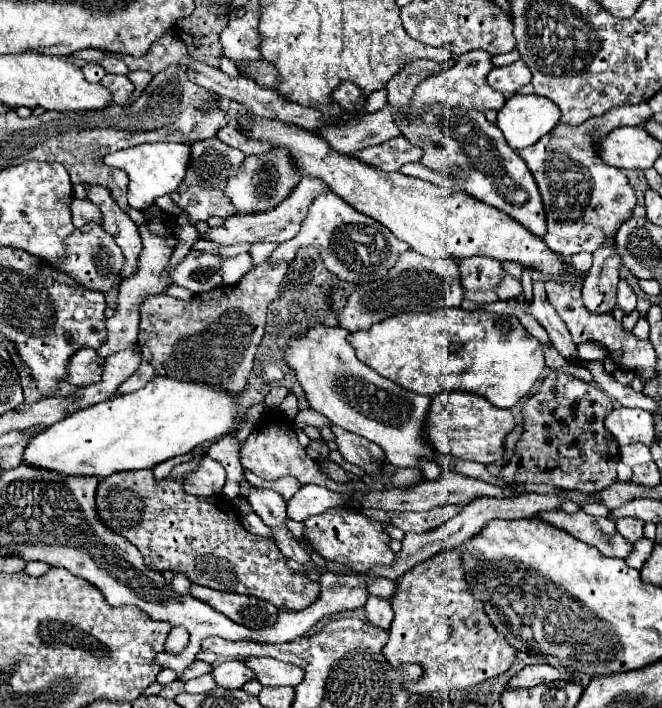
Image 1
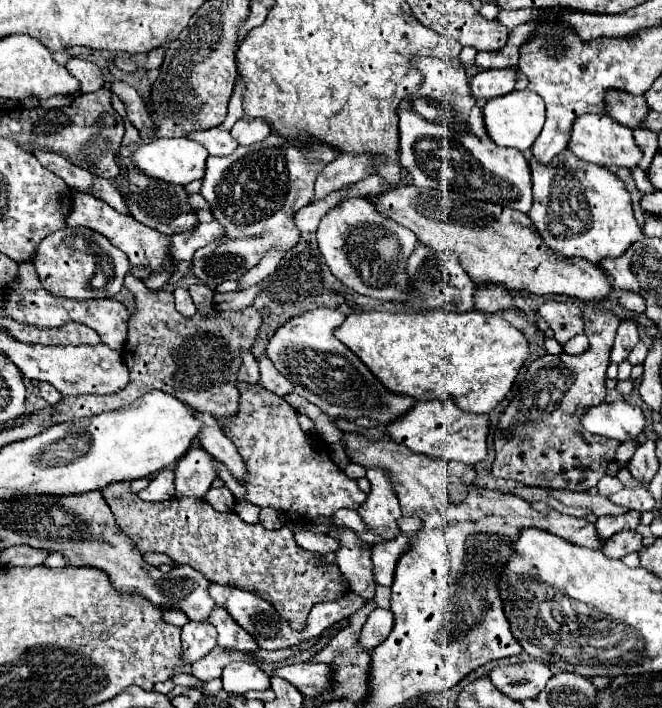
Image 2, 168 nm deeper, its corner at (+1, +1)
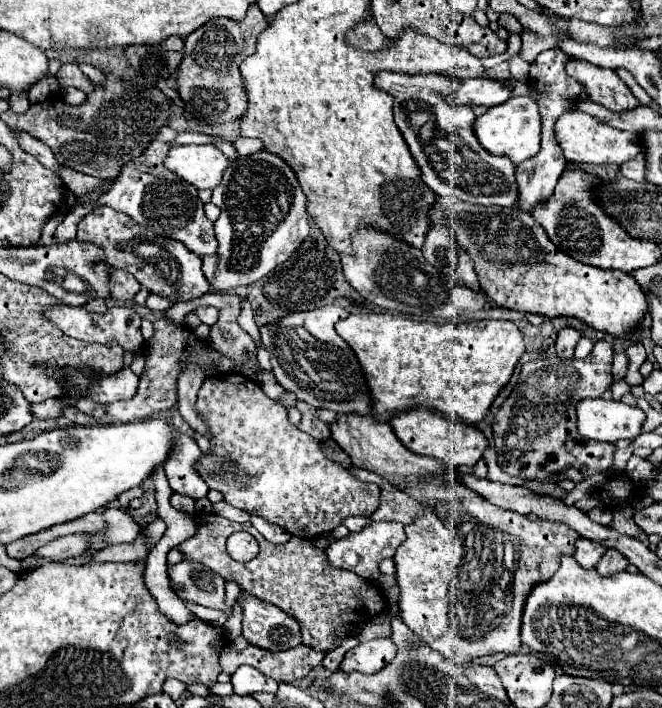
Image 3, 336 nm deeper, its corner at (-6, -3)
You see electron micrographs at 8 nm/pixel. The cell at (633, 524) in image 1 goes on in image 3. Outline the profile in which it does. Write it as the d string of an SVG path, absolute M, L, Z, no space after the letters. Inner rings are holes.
M608 549L608 551L602 555L602 559L598 561L596 571L598 571L602 577L610 577L612 573L624 571L626 567L628 567L626 557L622 557L616 549Z

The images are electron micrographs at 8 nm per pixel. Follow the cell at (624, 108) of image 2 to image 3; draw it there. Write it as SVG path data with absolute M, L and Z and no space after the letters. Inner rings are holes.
M570 59L566 65L566 73L572 79L580 81L582 89L586 89L586 97L610 111L620 113L638 107L638 99L612 69L592 65L584 59Z

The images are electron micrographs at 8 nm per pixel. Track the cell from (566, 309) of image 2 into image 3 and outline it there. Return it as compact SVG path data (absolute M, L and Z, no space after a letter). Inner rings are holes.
M572 327L560 329L558 339L556 339L556 343L554 343L558 357L562 357L562 359L572 359L572 357L574 357L574 347L576 347L578 341L580 341L580 333L578 333L576 329L572 329Z

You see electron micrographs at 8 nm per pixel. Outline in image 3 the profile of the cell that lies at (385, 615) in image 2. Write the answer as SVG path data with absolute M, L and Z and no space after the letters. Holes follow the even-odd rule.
M372 639L358 643L354 649L350 649L340 665L342 673L374 673L380 671L388 659L396 655L396 645L392 639Z

